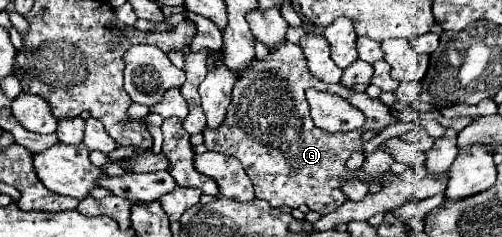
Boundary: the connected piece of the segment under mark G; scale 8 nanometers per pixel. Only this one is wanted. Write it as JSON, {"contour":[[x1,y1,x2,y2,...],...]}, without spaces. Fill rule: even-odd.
{"contour":[[284,41,284,45,270,49,264,59,256,59,248,65,246,71,240,73,224,123,218,129,206,127,202,135,206,149,232,155,242,163,258,199,268,201,272,207,286,205,298,209,300,205,306,205,310,211,326,215,342,205,342,201,346,201,346,195,340,191,340,181,346,177,358,177,366,183,378,181,380,185,386,185,392,179,394,173,384,173,374,179,362,173,362,169,350,173,346,169,346,159,354,151,362,151,364,131,382,131,388,123,394,121,396,119,390,115,390,109,380,99,370,99,366,93,346,89,340,83,330,85,316,79,306,67,302,49,290,41],[308,87,344,97,366,115,364,127,348,133,328,133,318,129,310,117,308,101,304,95]]}

